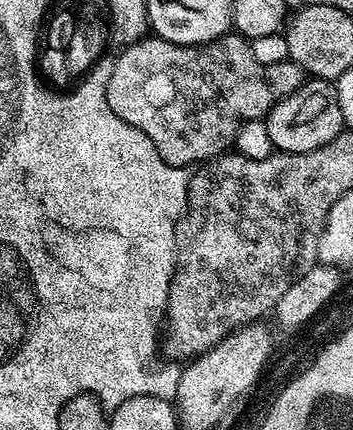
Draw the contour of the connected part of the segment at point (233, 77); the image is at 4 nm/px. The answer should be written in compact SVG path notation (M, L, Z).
M234 32L201 46L182 46L158 36L144 36L140 42L124 46L118 52L119 59L114 59L107 85L109 108L121 120L145 132L153 140L161 160L171 166L191 168L230 151L243 122L266 119L277 103L301 89L305 81L304 72L296 62L261 64L253 57L250 41Z

